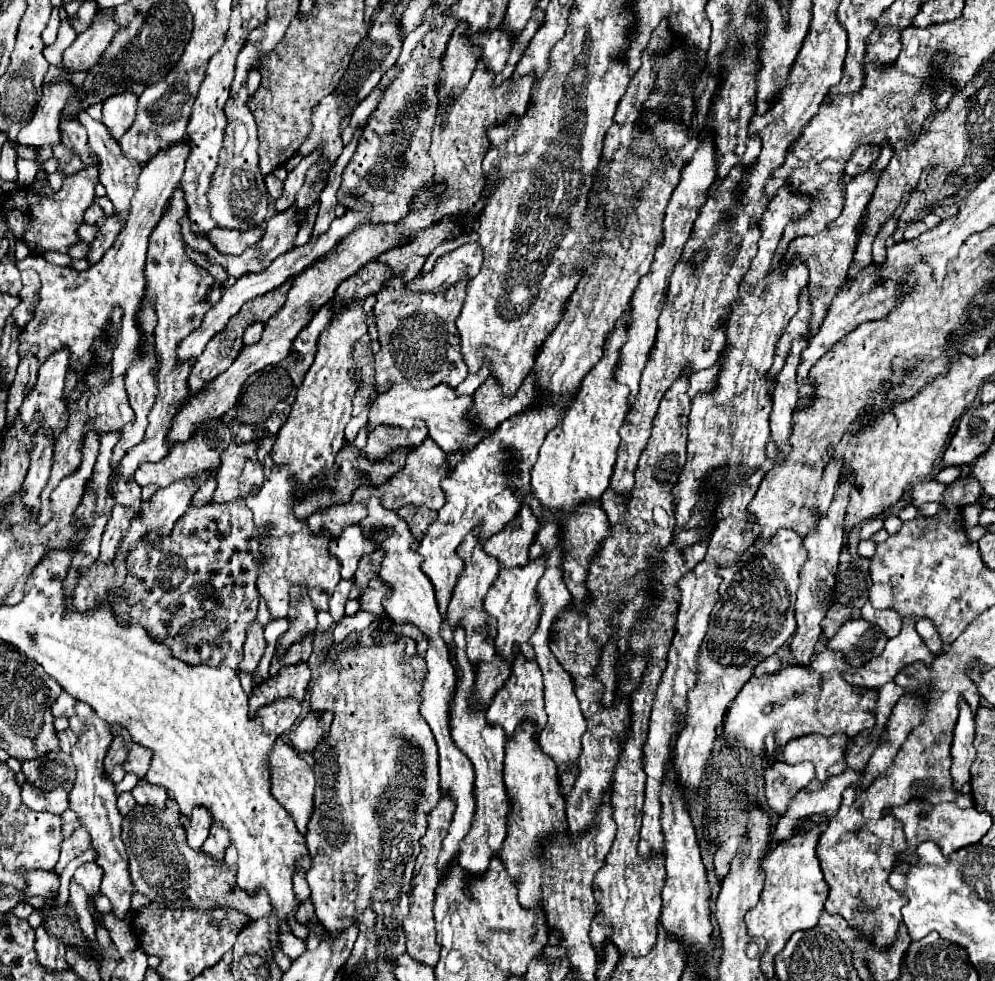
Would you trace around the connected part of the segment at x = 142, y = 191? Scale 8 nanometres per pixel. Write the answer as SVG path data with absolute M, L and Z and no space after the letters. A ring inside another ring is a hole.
M187 141L179 143L179 147L175 147L175 151L167 151L167 155L157 155L155 159L151 159L151 163L147 163L147 167L141 169L139 175L139 185L137 191L131 199L131 215L123 227L123 231L119 233L119 237L115 239L115 243L111 245L111 249L103 255L103 259L89 267L87 271L73 271L71 267L59 267L59 265L51 265L47 263L41 255L29 255L25 261L17 261L20 271L35 269L41 277L41 301L35 309L33 319L23 327L21 331L21 355L25 355L33 345L39 345L39 361L43 361L43 357L51 355L53 351L61 349L61 347L69 347L71 349L71 365L79 371L87 369L93 363L93 355L89 351L91 347L91 339L105 335L109 331L109 323L107 323L107 315L111 313L111 307L115 303L119 303L125 311L123 315L123 327L121 331L135 331L137 329L137 319L135 315L139 313L141 307L141 299L145 295L145 275L143 275L143 267L145 267L145 253L147 253L147 241L149 235L153 231L153 227L157 225L157 221L163 217L163 207L165 203L171 199L173 191L177 189L183 169L185 169L185 159L187 159Z

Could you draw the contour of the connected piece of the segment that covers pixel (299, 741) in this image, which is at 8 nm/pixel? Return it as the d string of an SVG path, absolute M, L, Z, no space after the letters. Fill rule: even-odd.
M309 713L293 731L291 735L291 743L295 747L295 751L305 753L305 751L313 751L317 749L317 745L321 741L327 739L327 731L331 727L333 721L333 713Z

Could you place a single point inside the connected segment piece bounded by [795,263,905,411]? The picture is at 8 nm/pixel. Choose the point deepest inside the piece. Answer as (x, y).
(878, 293)

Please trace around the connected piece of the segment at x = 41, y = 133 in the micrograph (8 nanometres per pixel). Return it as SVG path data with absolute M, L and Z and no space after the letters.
M71 75L53 85L43 85L43 97L39 99L35 117L19 131L17 143L29 149L41 149L45 145L59 143L59 111L71 95Z

